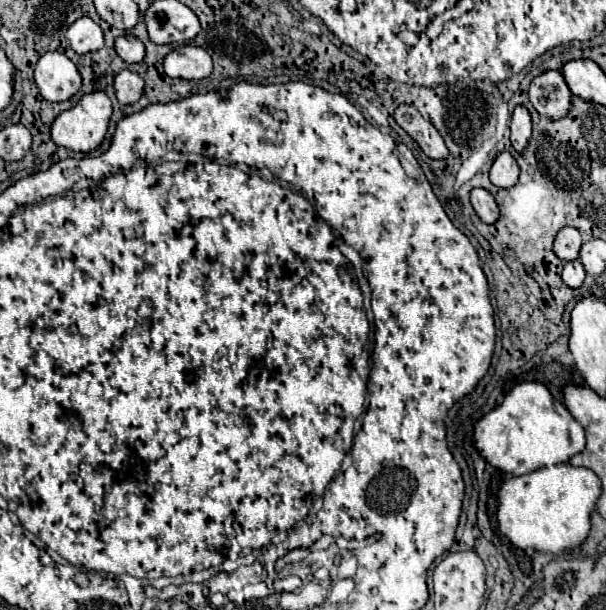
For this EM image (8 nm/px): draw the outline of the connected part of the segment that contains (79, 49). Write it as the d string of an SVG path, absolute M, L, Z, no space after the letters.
M90 17L74 21L74 25L70 25L70 29L66 31L66 37L76 53L92 53L104 47L104 33L100 25L94 23Z

